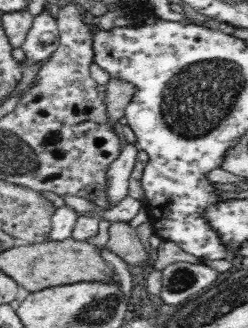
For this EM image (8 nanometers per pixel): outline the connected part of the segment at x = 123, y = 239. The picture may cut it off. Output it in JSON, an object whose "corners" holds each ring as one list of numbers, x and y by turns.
{"corners":[[115,222,108,228,110,233,107,241,108,247,116,253,126,264,141,265,146,259,146,251,138,240,136,228,130,223]]}

